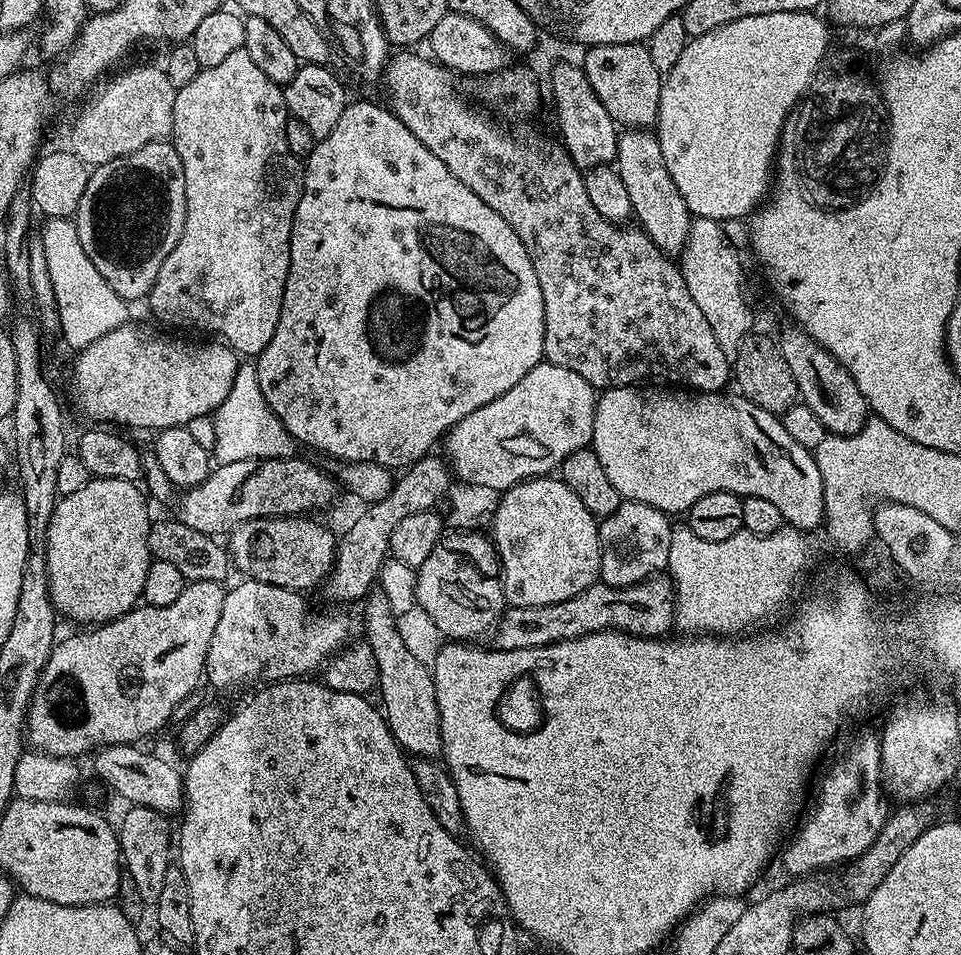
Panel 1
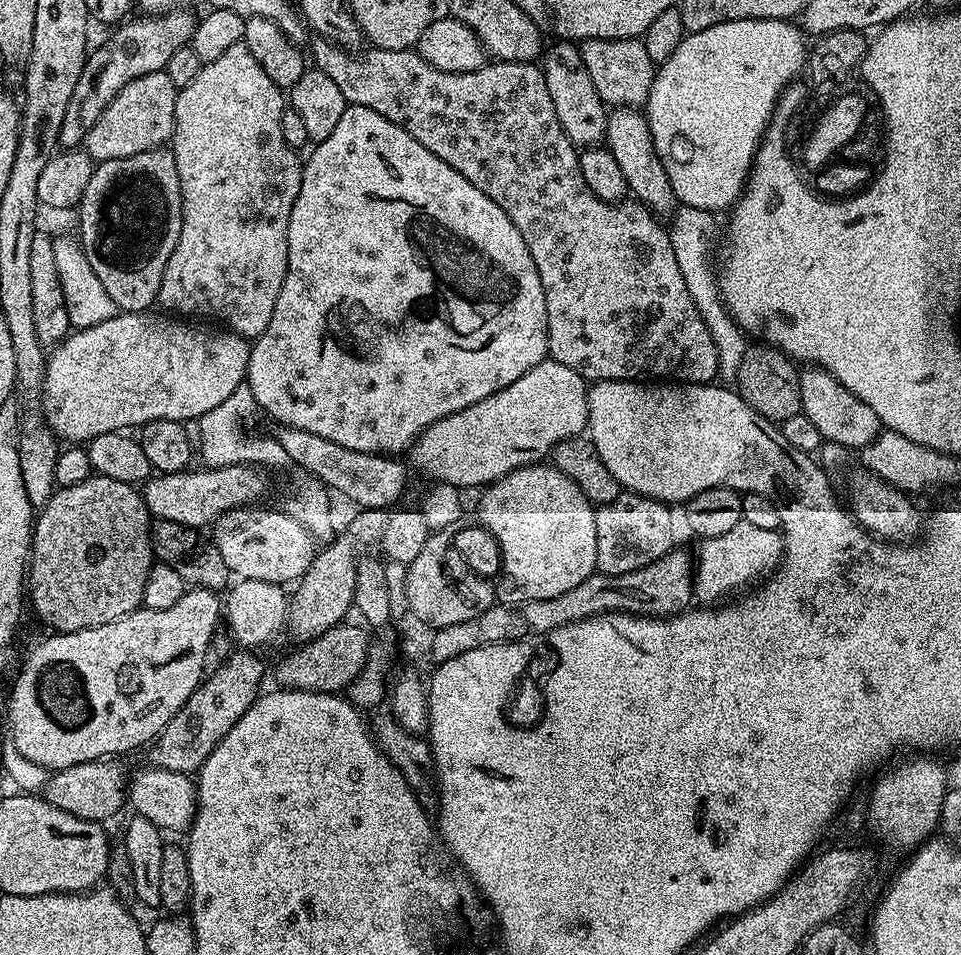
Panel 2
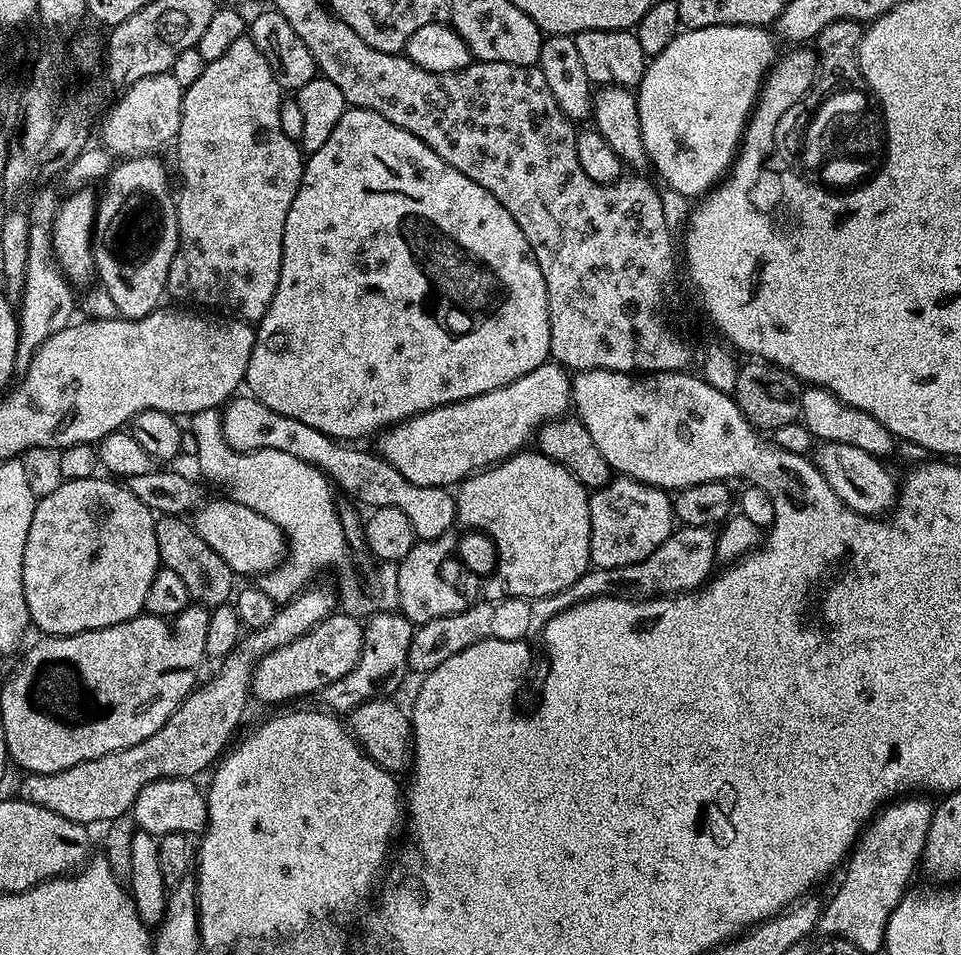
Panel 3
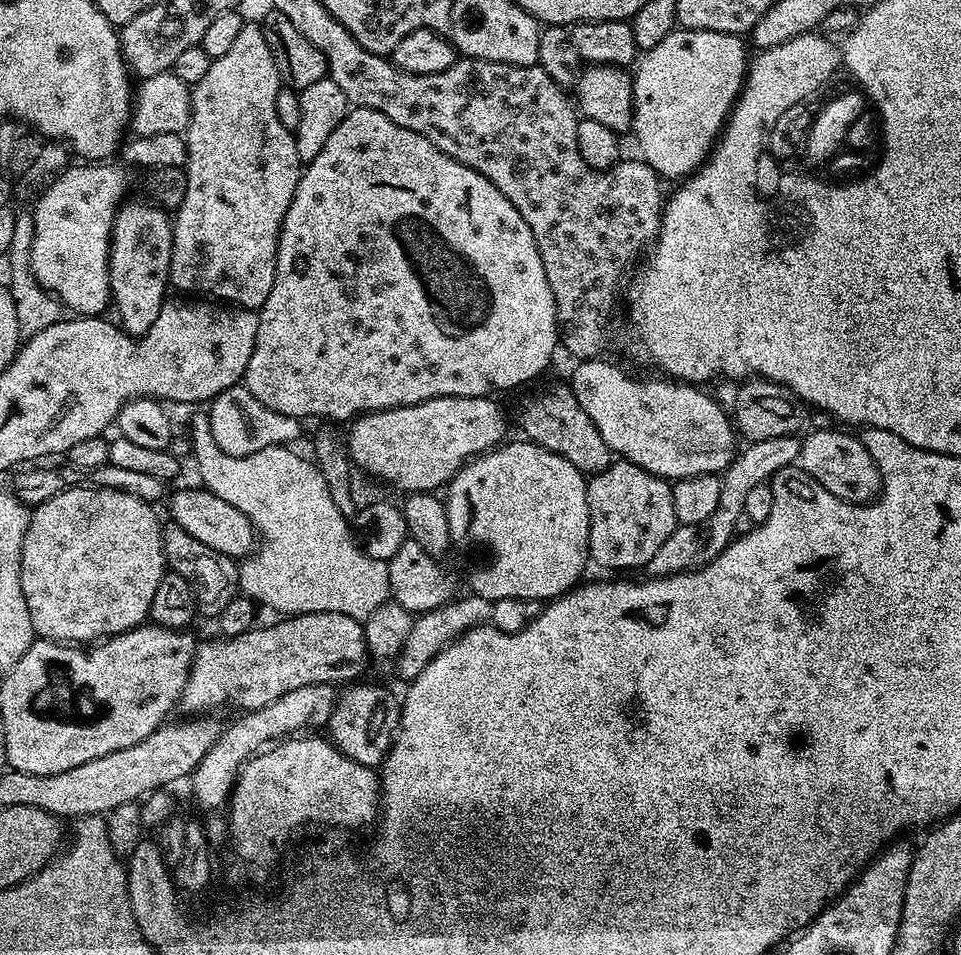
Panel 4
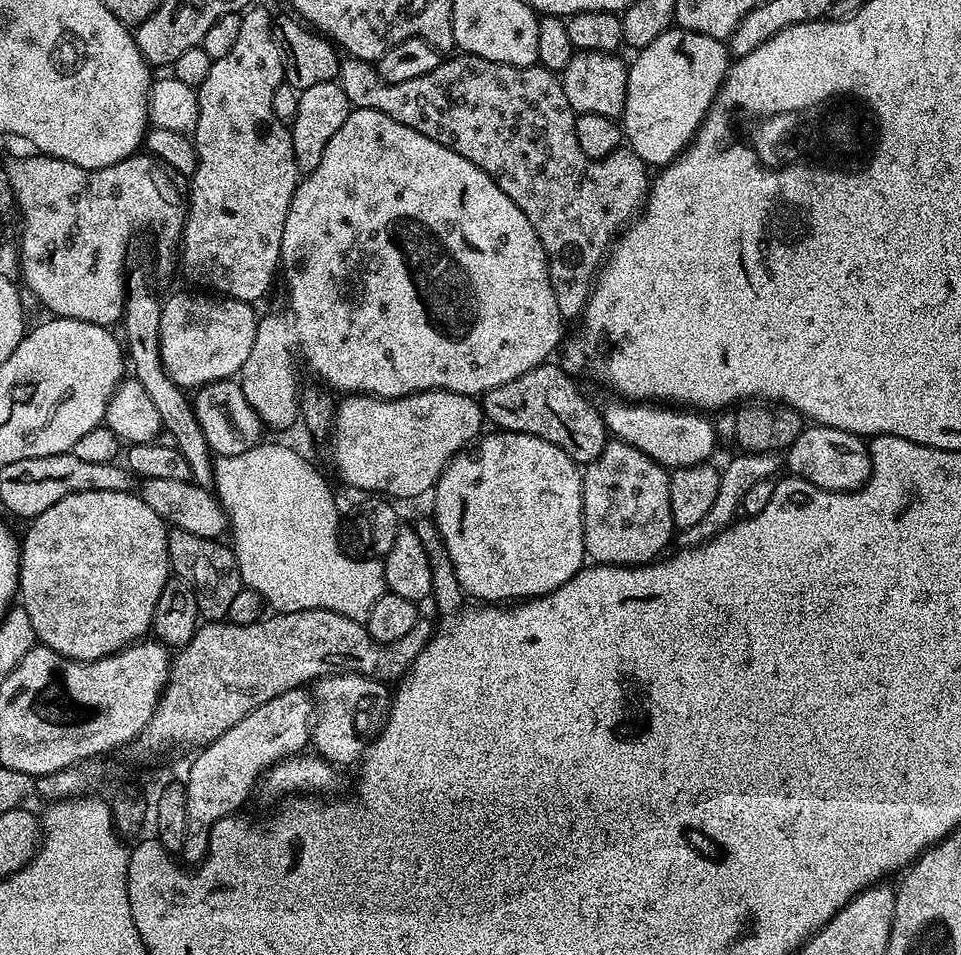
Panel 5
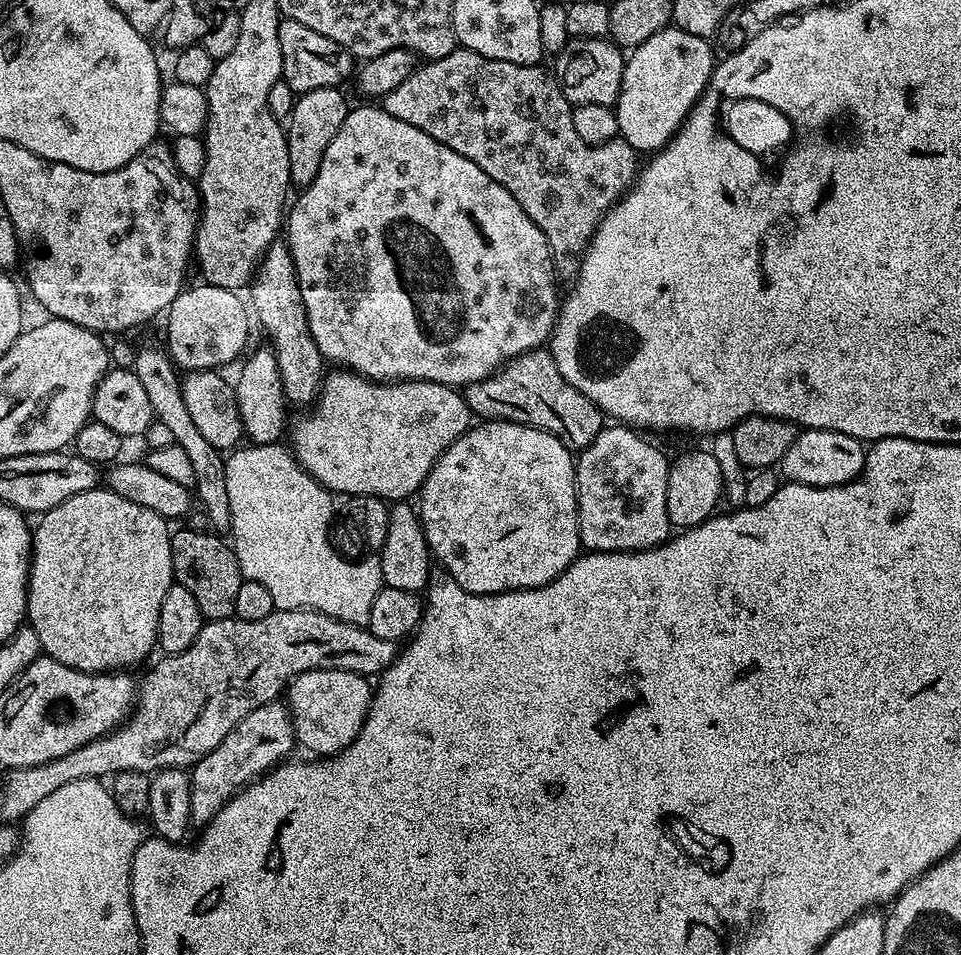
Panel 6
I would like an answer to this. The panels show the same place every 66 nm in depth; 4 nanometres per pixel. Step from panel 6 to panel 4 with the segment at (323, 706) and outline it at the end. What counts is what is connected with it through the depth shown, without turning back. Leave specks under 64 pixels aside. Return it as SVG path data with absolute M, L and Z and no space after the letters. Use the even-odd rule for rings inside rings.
M356 682L337 699L334 710L326 725L327 739L336 745L337 750L367 768L379 769L400 727L401 701L388 688L376 684ZM353 687L353 688L352 688Z

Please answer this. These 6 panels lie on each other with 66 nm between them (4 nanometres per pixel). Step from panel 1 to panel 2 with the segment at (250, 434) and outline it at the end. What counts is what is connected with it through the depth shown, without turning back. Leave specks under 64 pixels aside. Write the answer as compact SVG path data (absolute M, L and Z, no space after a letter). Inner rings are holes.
M241 386L226 398L226 402L221 402L219 406L214 406L214 410L206 410L198 421L200 427L200 440L198 436L198 456L205 465L210 468L221 468L227 464L255 464L263 466L265 469L276 468L279 464L289 463L286 450L282 450L279 439L268 436L243 436L236 432L236 420L244 420L248 412L257 411L254 394L247 386Z

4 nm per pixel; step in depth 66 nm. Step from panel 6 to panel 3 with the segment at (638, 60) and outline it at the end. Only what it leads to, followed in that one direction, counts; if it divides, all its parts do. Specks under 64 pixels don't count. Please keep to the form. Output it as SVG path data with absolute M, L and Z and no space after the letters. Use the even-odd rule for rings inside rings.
M764 26L689 28L677 32L666 50L647 61L644 77L635 89L638 118L649 165L653 169L656 167L665 185L689 198L700 198L727 176L736 153L740 151L748 117L760 99L764 77L778 59L776 44L777 37Z

